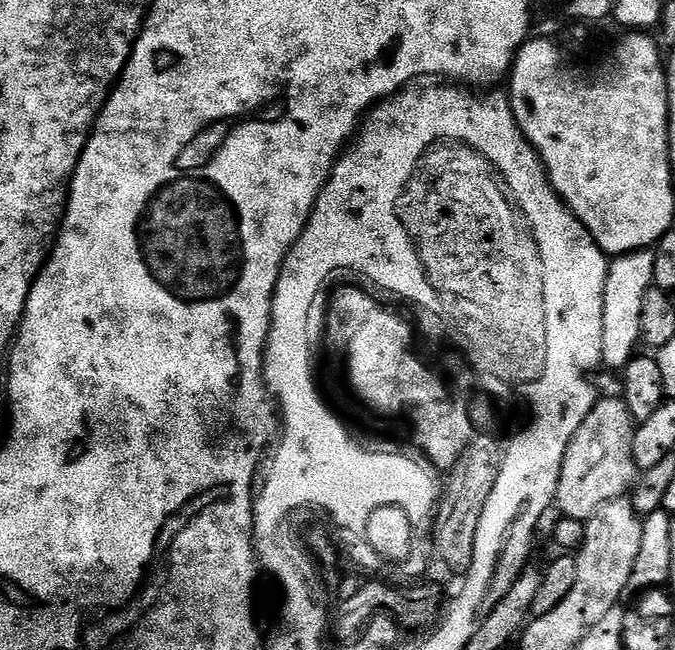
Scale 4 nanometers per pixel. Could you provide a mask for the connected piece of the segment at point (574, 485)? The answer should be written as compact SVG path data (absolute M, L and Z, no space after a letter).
M621 397L597 399L568 443L560 464L554 504L563 517L586 522L598 506L621 499L629 491L636 472L631 456L631 426L626 402Z

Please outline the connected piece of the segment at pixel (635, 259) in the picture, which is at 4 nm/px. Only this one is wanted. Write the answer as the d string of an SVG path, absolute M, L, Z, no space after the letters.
M646 250L613 257L603 280L603 318L600 332L600 358L610 368L622 370L633 357L631 349L639 343L642 298L653 285L653 255Z

